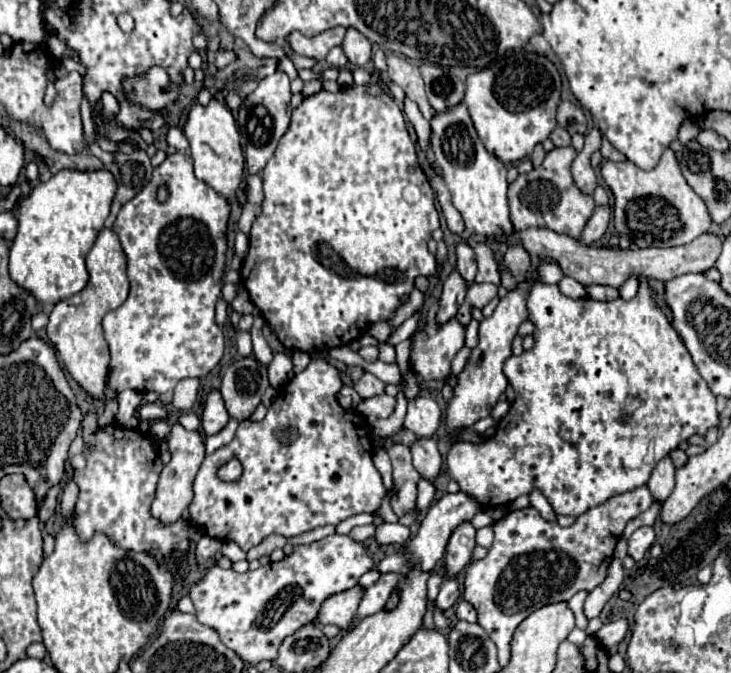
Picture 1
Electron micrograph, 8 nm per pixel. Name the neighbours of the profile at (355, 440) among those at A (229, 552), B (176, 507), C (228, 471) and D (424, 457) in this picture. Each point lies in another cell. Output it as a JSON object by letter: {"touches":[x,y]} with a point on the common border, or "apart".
{"A":{"touches":[236,544]},"B":{"touches":[193,486]},"C":{"touches":[225,464]},"D":"apart"}

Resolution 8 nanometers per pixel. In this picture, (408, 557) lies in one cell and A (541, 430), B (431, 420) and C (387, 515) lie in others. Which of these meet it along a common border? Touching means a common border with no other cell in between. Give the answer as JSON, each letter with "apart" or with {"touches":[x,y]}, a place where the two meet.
{"A":{"touches":[471,498]},"B":"apart","C":"apart"}

